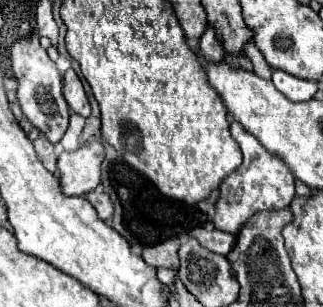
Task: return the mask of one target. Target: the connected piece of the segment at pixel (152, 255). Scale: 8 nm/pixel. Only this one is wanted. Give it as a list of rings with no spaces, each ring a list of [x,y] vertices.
[[[166,239],[162,243],[156,245],[148,245],[144,247],[142,257],[152,265],[152,267],[168,267],[168,269],[176,269],[178,271],[178,247],[180,247],[180,239]]]

